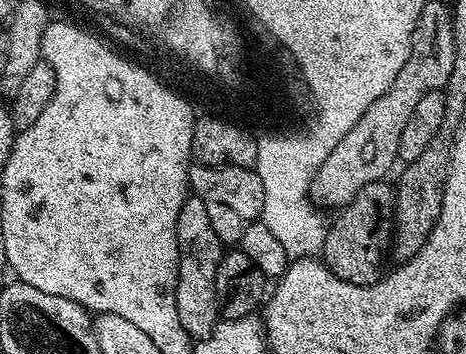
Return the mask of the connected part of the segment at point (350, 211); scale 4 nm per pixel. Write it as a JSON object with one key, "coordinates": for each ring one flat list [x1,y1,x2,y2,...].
{"coordinates":[[384,180,371,183,344,210,341,219,334,225,325,239,324,264,339,279,356,285,375,285,382,280,381,260,391,245,391,217,381,209,392,210,397,204,394,186]]}

